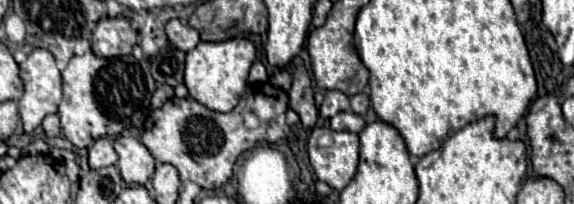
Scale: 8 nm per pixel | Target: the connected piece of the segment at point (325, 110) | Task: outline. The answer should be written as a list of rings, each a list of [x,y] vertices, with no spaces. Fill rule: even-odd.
[[[340,90],[326,92],[324,94],[324,102],[320,106],[320,116],[322,118],[332,118],[332,116],[336,116],[342,110],[350,110],[348,96],[344,92],[340,92]]]

